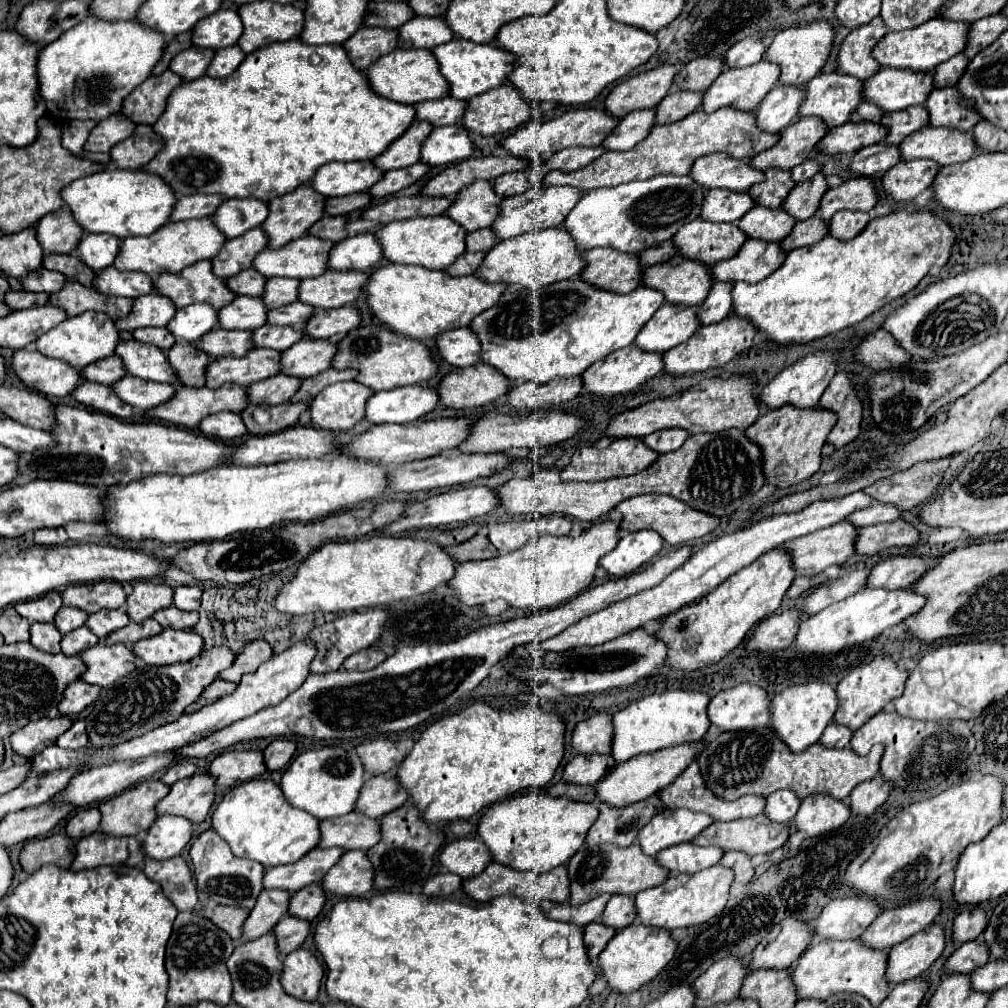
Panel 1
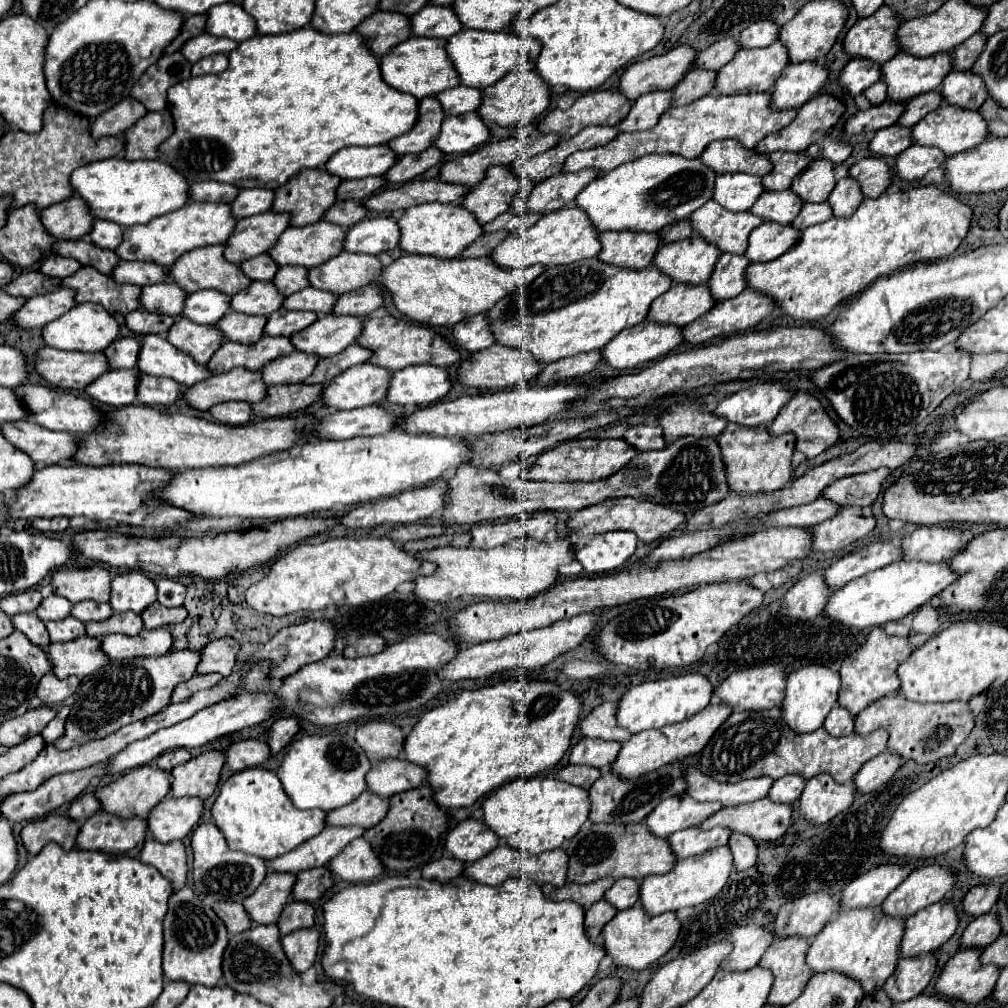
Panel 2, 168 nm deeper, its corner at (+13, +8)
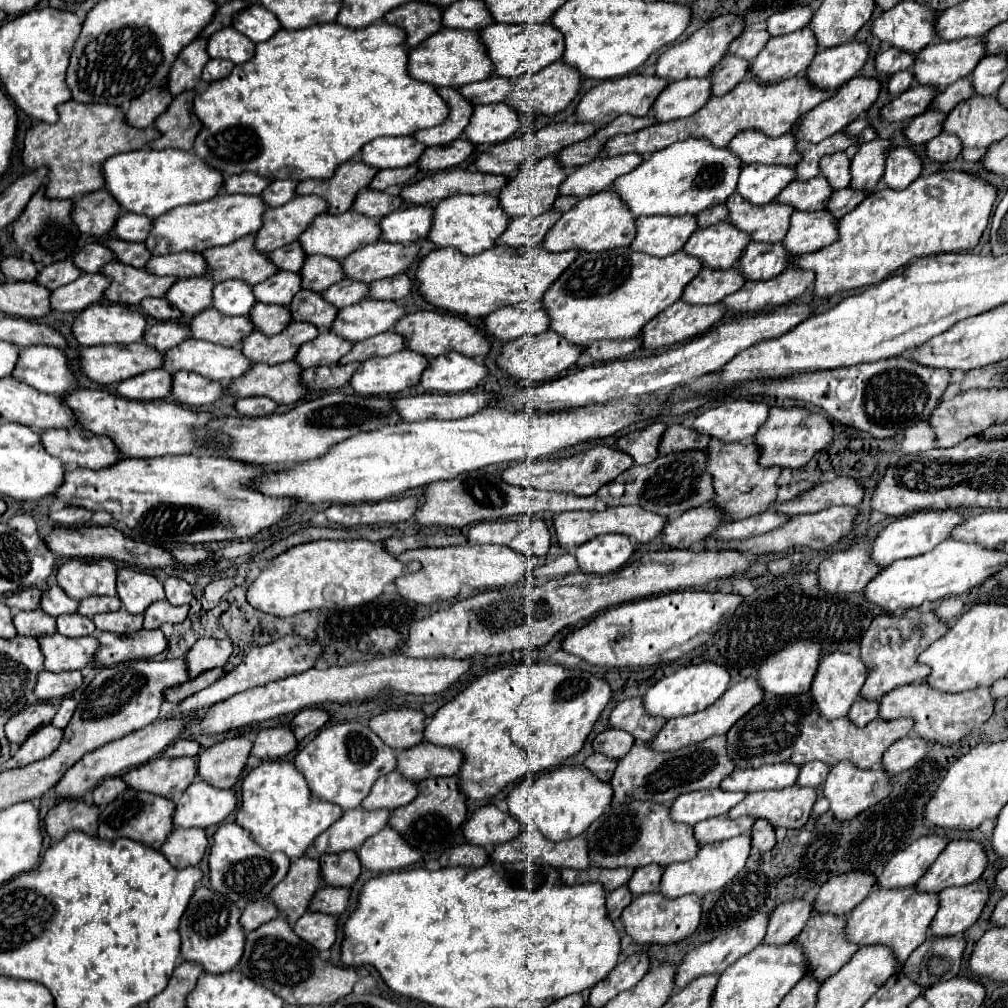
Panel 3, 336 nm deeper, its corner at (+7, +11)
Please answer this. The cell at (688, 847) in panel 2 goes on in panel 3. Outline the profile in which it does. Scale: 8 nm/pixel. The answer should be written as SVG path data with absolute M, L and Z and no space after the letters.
M724 814L724 816L716 816L710 820L698 822L694 826L694 834L700 844L712 844L712 842L720 842L720 840L738 836L742 832L750 832L754 822L756 822L754 816L740 816L732 820L732 818L726 818Z

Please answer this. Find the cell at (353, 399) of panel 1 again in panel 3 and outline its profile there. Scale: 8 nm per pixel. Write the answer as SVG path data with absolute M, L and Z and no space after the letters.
M402 350L384 358L370 358L352 376L352 388L358 394L388 396L418 384L430 360L418 352Z

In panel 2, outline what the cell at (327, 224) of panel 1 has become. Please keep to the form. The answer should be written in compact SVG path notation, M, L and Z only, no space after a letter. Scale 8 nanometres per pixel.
M336 201L326 213L324 213L324 221L328 223L334 223L334 225L340 225L342 229L348 229L352 227L354 223L362 221L366 217L366 209L360 205L360 203L354 203L354 201Z

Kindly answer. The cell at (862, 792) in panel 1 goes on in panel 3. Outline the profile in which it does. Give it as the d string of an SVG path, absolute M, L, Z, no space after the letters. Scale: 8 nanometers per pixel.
M906 736L906 738L900 738L898 742L894 742L884 758L882 758L882 766L892 774L900 774L912 766L916 766L924 756L926 752L930 750L930 742L924 740L924 738L912 738L912 736Z

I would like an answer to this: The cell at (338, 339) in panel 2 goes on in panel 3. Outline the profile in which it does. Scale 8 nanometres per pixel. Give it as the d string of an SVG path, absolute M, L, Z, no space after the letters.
M366 298L354 306L342 308L330 330L342 334L350 342L358 342L394 330L396 322L406 314L408 308L404 308L400 302Z

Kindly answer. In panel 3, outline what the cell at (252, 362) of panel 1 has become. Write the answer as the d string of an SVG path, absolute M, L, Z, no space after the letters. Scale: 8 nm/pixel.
M292 322L286 330L282 330L280 334L274 336L266 336L260 330L254 330L254 334L250 334L242 344L242 352L250 358L254 358L254 363L263 362L266 364L280 364L283 362L290 362L296 358L296 352L302 344L310 342L314 336L318 334L318 328L308 324L308 322Z

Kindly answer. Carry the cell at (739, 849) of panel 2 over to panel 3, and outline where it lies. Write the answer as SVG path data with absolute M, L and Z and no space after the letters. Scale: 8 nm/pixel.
M762 818L754 824L754 828L750 830L750 834L752 834L752 846L754 846L756 850L766 852L766 850L770 850L770 848L776 844L774 826L772 826L770 822L762 820Z

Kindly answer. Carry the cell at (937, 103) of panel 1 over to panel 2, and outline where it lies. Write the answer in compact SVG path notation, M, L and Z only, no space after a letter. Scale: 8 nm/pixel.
M964 71L964 73L948 73L942 81L940 93L948 105L958 105L962 109L976 111L984 99L988 97L984 89L984 81L980 77Z

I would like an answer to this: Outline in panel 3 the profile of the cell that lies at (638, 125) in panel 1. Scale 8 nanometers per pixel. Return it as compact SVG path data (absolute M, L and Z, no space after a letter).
M690 78L670 82L670 86L654 102L654 116L658 122L670 122L696 114L712 96L710 78Z

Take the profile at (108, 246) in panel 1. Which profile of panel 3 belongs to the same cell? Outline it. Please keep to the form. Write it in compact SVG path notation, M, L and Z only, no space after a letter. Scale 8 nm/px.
M124 212L114 226L114 234L128 242L144 242L150 230L152 230L152 218L134 212Z

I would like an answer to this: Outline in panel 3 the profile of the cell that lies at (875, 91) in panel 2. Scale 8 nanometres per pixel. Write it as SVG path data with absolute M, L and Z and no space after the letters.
M904 70L904 72L898 72L898 74L894 74L892 78L890 78L890 82L888 82L888 90L890 90L890 96L892 98L896 98L896 96L900 96L910 84L912 84L912 80L914 80L914 74L910 72L910 70Z

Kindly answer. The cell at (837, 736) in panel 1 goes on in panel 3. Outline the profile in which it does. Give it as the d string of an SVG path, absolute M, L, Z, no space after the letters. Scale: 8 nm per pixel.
M856 700L848 712L848 718L856 722L856 726L866 726L874 718L878 718L878 702L876 700Z

